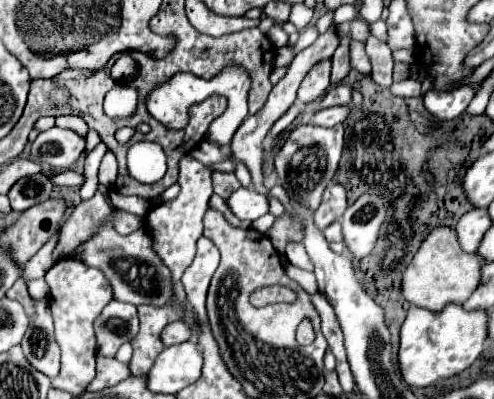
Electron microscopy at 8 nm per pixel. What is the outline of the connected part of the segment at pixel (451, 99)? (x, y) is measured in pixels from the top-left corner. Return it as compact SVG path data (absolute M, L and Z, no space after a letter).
M467 84L451 90L451 92L429 90L425 94L425 108L439 120L455 120L465 112L465 108L473 96L475 96L475 90L473 90L473 86L467 86Z

